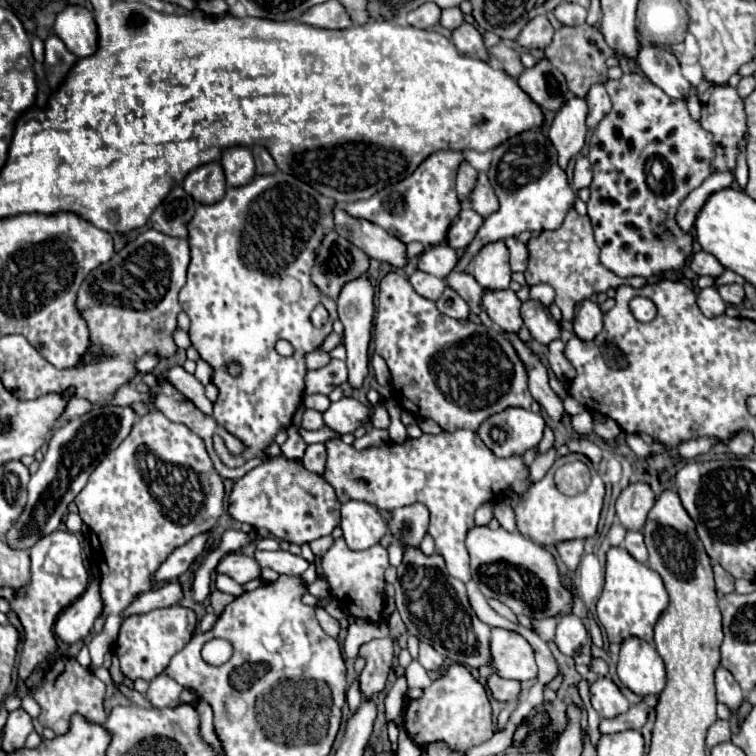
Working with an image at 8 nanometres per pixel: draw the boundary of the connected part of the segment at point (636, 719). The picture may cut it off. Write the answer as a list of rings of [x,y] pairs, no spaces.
[[[644,696],[638,704],[630,706],[628,712],[624,712],[616,718],[610,718],[610,720],[602,720],[600,722],[600,732],[602,734],[612,734],[612,732],[628,730],[628,728],[640,730],[648,722],[648,714],[654,706],[656,706],[656,696]]]

